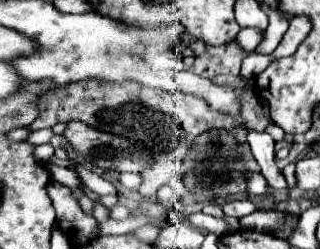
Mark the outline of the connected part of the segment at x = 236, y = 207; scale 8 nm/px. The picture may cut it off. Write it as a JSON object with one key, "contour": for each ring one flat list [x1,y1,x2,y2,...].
{"contour":[[234,200,234,202,228,202,228,204,224,204,224,214,226,216,234,216,234,218,242,218,242,216,248,216,248,214,252,214,256,208,254,208,254,204,252,202,248,202,248,200,244,200,244,202,238,202,238,200]]}

